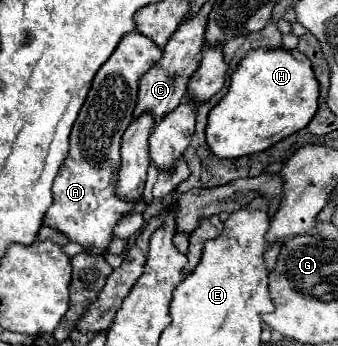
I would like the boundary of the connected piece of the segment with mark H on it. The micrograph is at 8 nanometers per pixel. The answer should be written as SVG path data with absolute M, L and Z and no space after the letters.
M254 49L232 73L228 93L210 111L206 141L220 159L260 153L280 139L304 129L318 109L318 81L310 59L290 49Z

